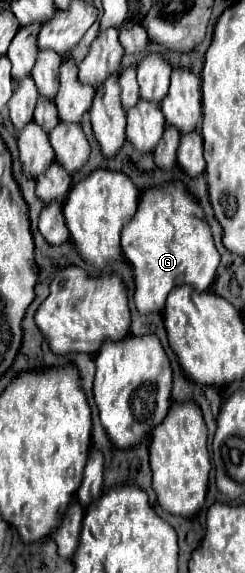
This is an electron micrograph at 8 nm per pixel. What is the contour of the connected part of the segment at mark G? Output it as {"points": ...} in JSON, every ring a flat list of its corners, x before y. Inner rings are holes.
{"points":[[180,182,148,188,138,204,138,212,122,228,122,252,132,264,136,282,136,308,142,314,162,312,166,296,174,286,190,284,198,292,214,284,220,254,198,202]]}

